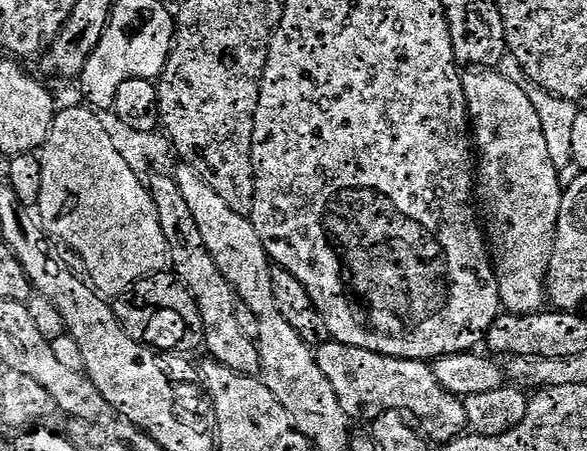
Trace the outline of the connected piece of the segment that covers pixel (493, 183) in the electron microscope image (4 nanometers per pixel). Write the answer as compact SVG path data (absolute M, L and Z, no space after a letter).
M474 70L471 71L471 76L465 77L464 83L466 85L466 102L470 109L470 115L473 120L472 128L476 133L476 144L482 152L486 155L486 165L481 165L480 172L486 175L486 188L490 191L490 204L494 207L494 220L499 224L498 232L502 235L502 253L499 254L498 260L496 256L496 279L498 281L498 289L500 290L500 298L502 299L502 307L507 313L537 313L539 309L547 303L548 300L548 285L547 285L547 268L550 267L550 258L554 254L556 245L556 238L554 235L559 235L560 229L558 227L558 219L561 214L562 197L564 191L564 184L558 181L558 168L554 165L554 160L550 157L550 144L546 141L546 132L542 129L542 122L544 116L539 108L533 104L531 100L531 93L522 89L520 85L513 84L506 76L501 76L498 70Z

